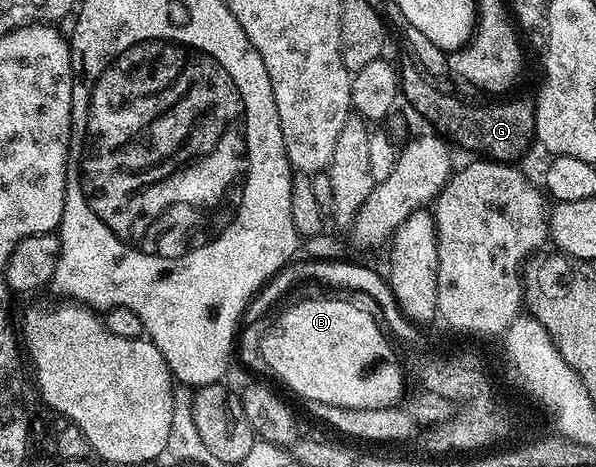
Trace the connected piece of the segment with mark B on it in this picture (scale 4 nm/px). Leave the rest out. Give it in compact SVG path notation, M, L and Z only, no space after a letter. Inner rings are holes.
M305 298L289 306L272 320L261 335L259 358L266 368L289 390L309 402L331 404L339 408L377 409L396 407L401 393L406 393L402 363L393 355L391 338L382 323L345 298Z

